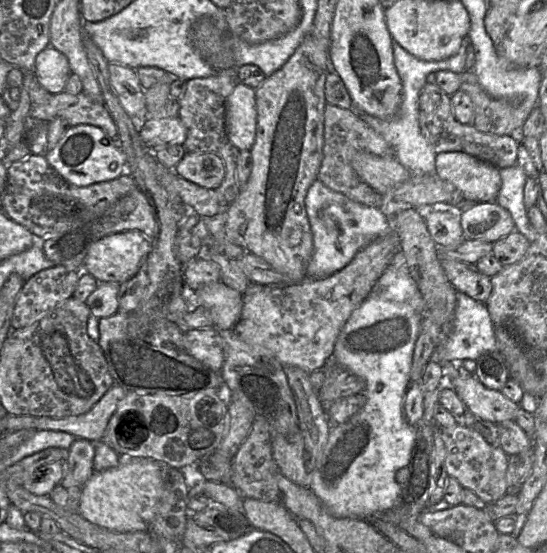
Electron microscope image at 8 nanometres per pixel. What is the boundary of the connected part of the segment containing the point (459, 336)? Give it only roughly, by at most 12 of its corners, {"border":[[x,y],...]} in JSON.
{"border":[[457,292],[454,325],[430,361],[477,360],[497,349],[486,305]]}

